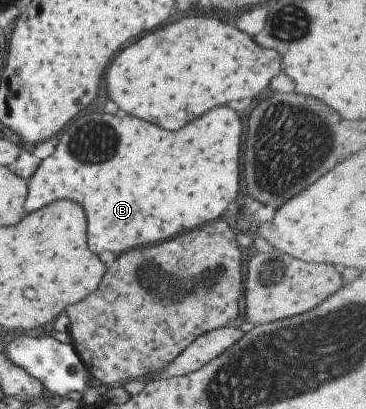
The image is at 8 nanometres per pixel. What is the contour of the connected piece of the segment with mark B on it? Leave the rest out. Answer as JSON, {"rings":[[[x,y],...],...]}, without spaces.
{"rings":[[[216,107],[180,131],[170,133],[134,117],[118,119],[118,115],[104,113],[82,115],[74,119],[66,131],[60,132],[52,155],[43,159],[26,181],[24,211],[36,211],[56,199],[80,203],[88,221],[86,241],[92,253],[122,253],[130,247],[164,241],[182,231],[214,221],[234,201],[234,197],[238,209],[241,209],[246,199],[244,174],[242,166],[238,165],[238,158],[244,154],[248,116],[244,112],[238,119],[232,109]]]}

